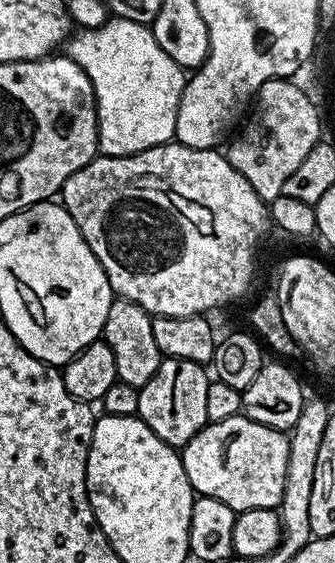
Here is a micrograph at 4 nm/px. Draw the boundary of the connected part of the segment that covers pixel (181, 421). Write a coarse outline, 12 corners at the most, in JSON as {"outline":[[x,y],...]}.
{"outline":[[163,358],[137,417],[181,448],[205,428],[201,362]]}

